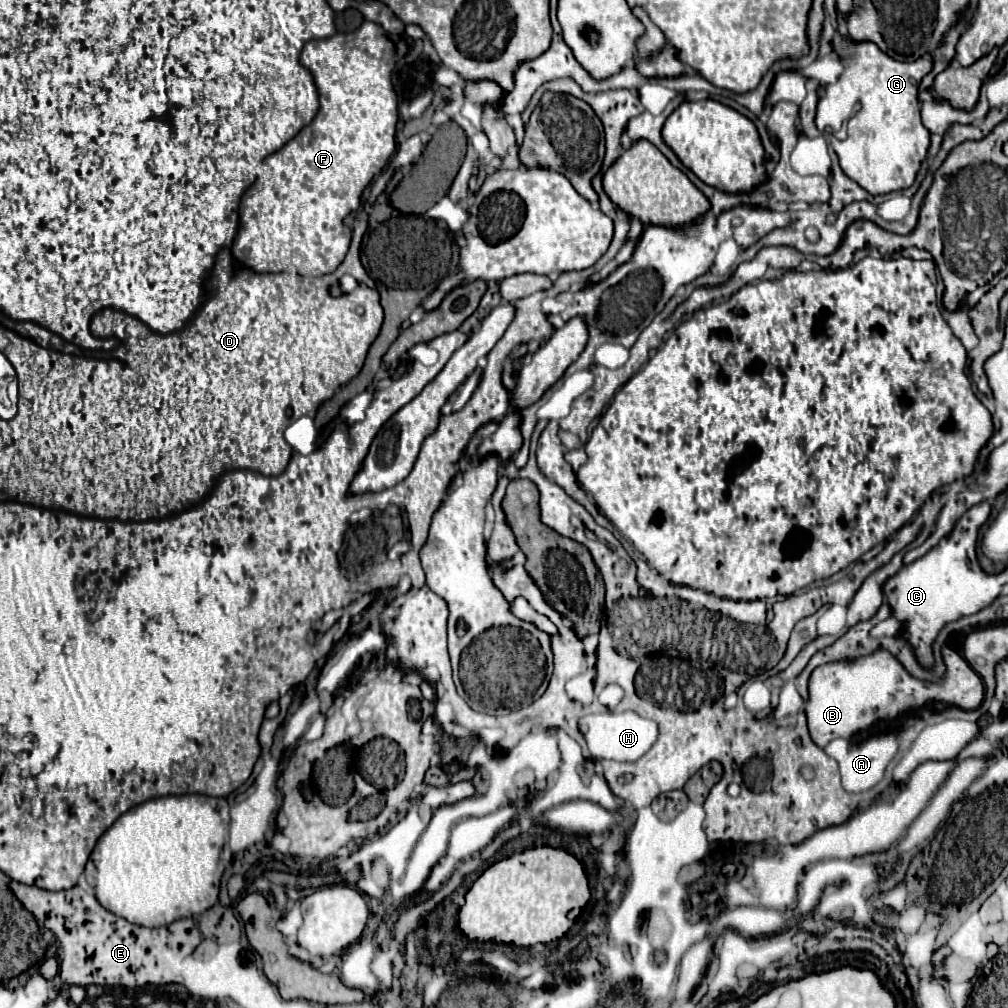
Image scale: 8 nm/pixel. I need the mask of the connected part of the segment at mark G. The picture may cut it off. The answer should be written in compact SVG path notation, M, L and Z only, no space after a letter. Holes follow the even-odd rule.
M840 35L840 45L832 41L832 49L840 55L844 71L836 83L824 87L818 99L816 127L824 131L826 127L848 123L846 141L838 141L832 135L828 135L828 141L840 159L842 171L854 177L858 185L866 185L870 193L884 195L910 187L930 145L930 133L926 133L920 121L918 85L932 69L932 59L920 57L912 63L896 61L876 43L852 41L848 35ZM856 103L860 103L862 109L852 113Z

